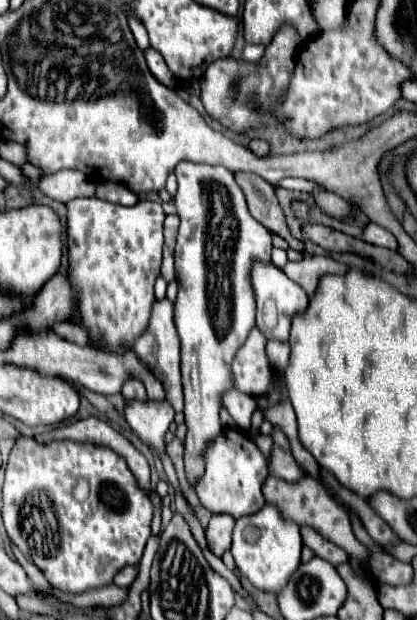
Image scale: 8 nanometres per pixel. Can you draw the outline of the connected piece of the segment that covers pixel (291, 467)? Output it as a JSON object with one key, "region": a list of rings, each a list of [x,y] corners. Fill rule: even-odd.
{"region":[[[273,447],[271,469],[275,471],[275,475],[279,475],[281,479],[285,479],[289,483],[295,483],[295,481],[307,477],[307,471],[293,459],[293,455],[281,451],[279,447]]]}

